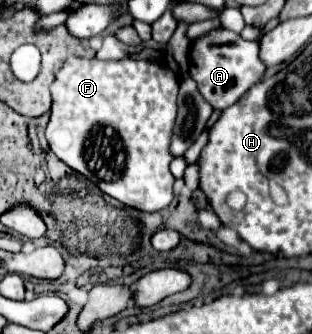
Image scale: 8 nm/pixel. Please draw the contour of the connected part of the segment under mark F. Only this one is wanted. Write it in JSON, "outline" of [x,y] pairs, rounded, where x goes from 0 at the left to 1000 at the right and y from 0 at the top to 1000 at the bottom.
{"outline":[[[228,168],[183,216],[163,251],[163,359],[151,371],[151,425],[170,461],[253,521],[292,521],[292,539],[349,587],[381,605],[503,635],[554,599],[561,527],[542,509],[554,461],[542,455],[542,407],[567,359],[567,275],[574,228],[535,198],[529,174],[510,180],[317,180]]]}

